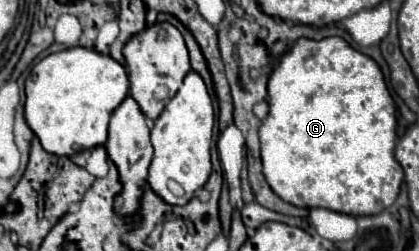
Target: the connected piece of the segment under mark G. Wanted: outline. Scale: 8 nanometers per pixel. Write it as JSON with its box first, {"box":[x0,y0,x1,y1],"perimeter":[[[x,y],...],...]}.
{"box":[259,37,403,215],"perimeter":[[[325,37],[321,41],[315,39],[297,39],[297,43],[285,51],[285,55],[281,55],[281,63],[273,69],[273,75],[269,77],[267,83],[267,103],[269,103],[269,115],[263,121],[263,125],[259,127],[260,155],[262,161],[262,173],[269,183],[269,187],[287,203],[293,203],[297,207],[325,207],[331,211],[339,211],[339,213],[347,213],[347,215],[377,215],[383,209],[387,209],[389,205],[393,205],[393,201],[399,195],[401,183],[403,183],[403,167],[397,163],[395,159],[395,139],[397,139],[397,117],[395,117],[395,103],[393,97],[385,85],[385,77],[379,69],[379,65],[375,63],[375,59],[371,59],[369,55],[353,49],[343,37]]]}

